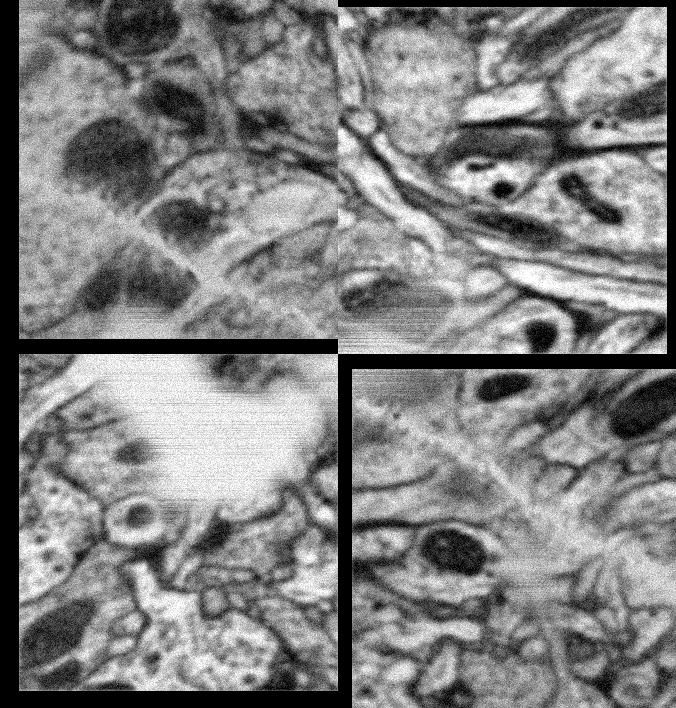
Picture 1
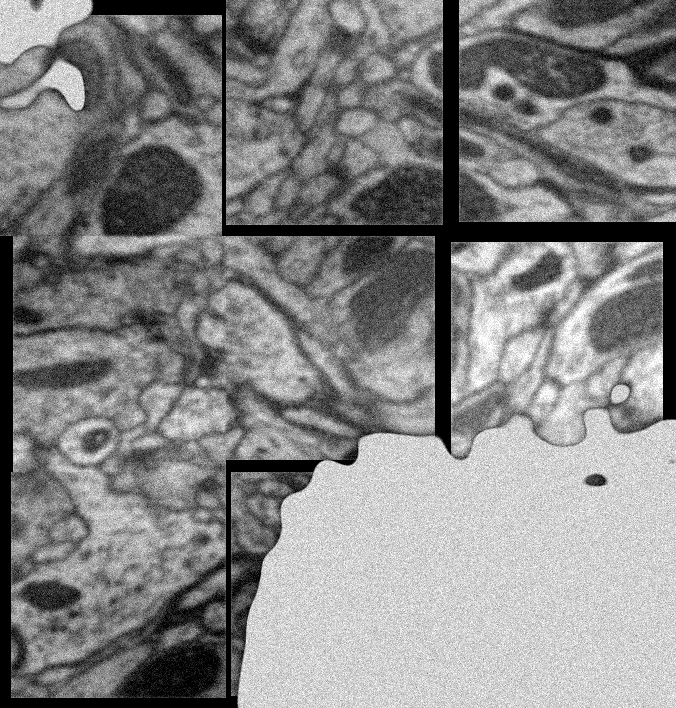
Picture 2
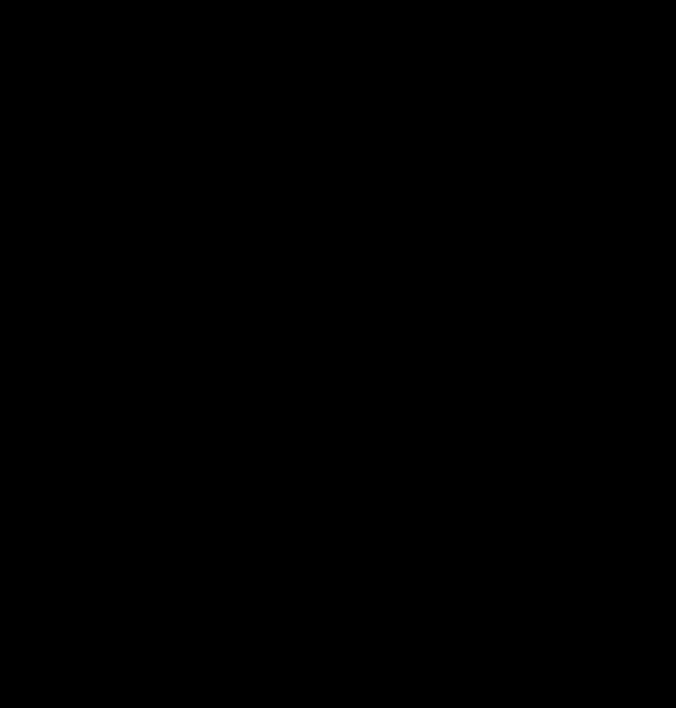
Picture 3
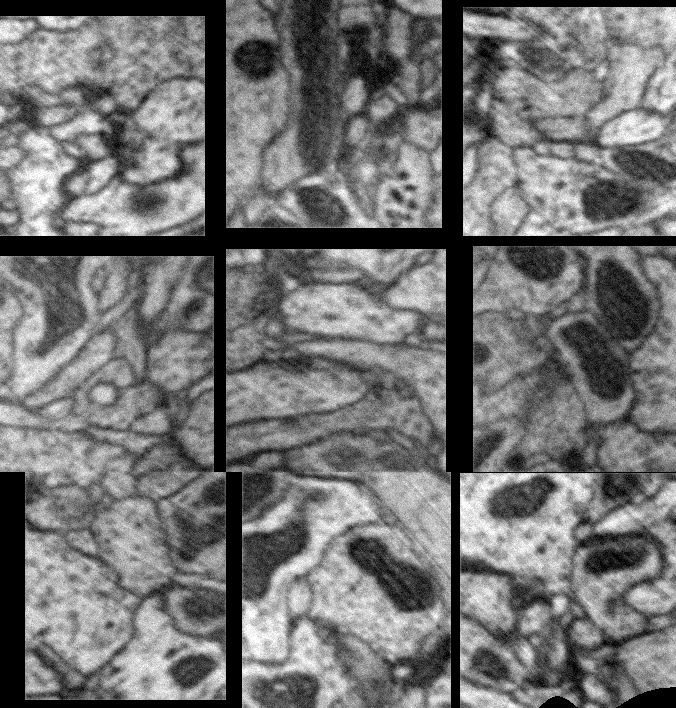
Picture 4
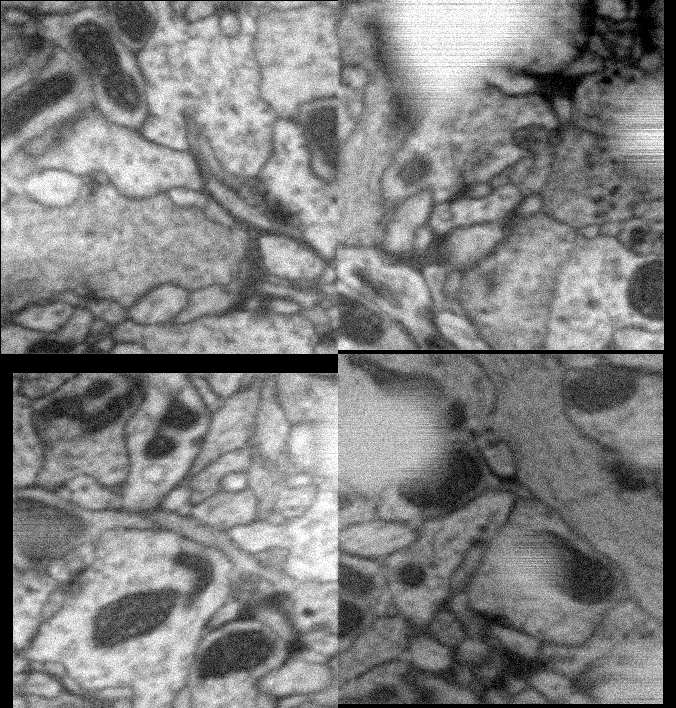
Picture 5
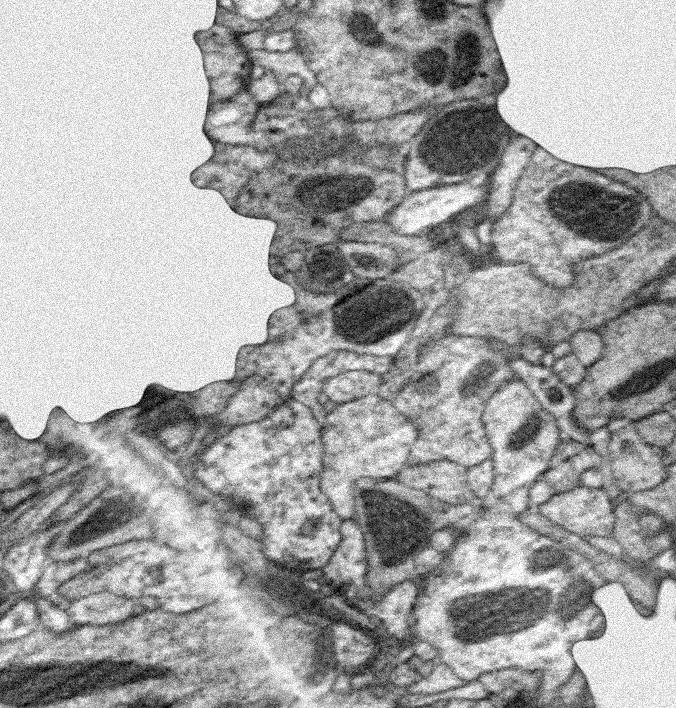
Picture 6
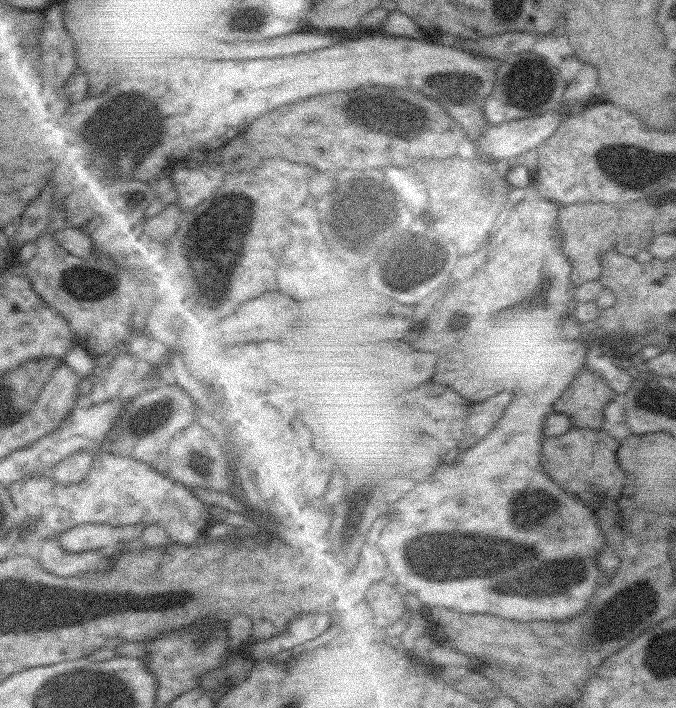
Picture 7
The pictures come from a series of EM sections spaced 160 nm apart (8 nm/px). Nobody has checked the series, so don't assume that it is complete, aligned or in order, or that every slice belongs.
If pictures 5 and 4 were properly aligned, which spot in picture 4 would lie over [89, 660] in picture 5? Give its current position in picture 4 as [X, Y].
[471, 540]

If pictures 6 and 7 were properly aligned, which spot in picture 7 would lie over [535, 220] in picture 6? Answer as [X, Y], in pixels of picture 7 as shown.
[568, 172]

